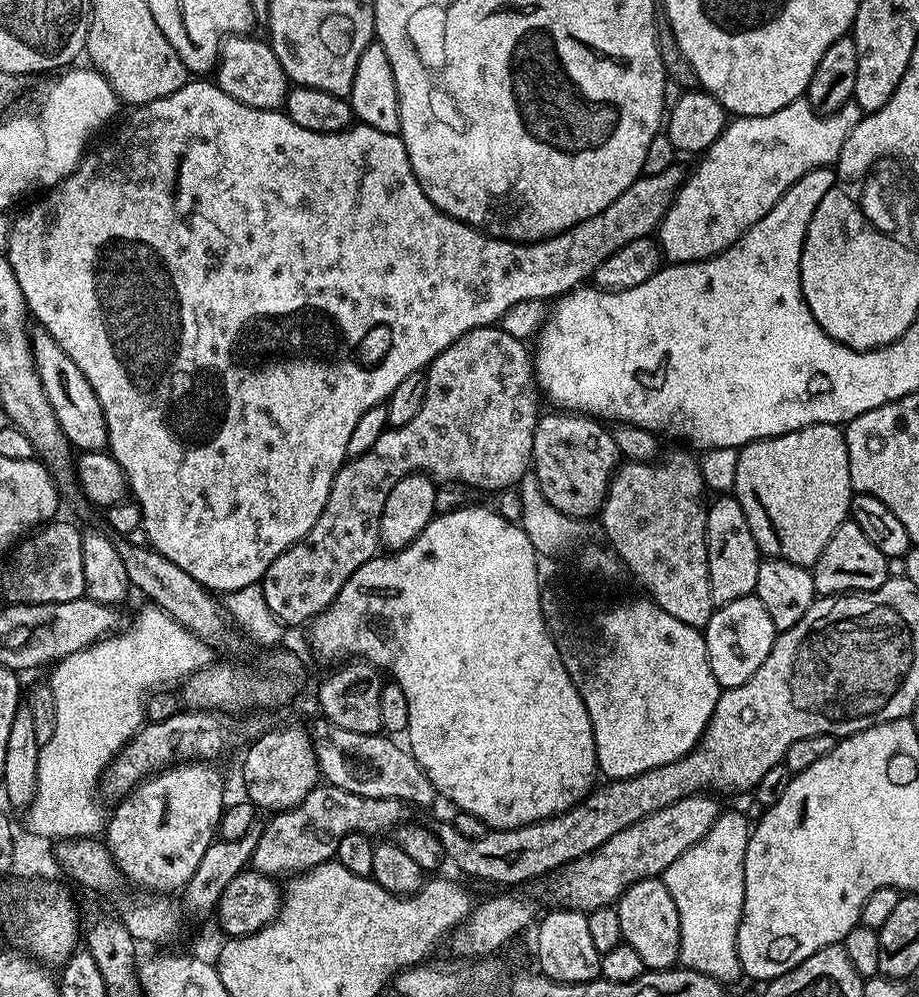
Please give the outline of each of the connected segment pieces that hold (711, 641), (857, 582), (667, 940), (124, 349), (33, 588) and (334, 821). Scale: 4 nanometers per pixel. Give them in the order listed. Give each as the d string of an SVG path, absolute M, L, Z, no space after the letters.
M756 595L743 596L729 604L719 605L713 611L707 628L703 629L706 650L710 658L710 670L721 689L742 686L766 662L766 654L774 646L778 635L766 606Z
M845 522L834 530L834 538L826 542L826 550L817 558L810 571L816 587L817 597L855 594L858 592L873 592L890 579L888 572L890 560L884 556L874 544L853 522Z
M663 879L640 880L634 886L624 889L624 895L615 905L618 922L622 922L623 943L629 944L642 958L645 969L662 972L677 967L680 959L680 923L678 906L670 898Z
M192 78L188 83L174 90L166 98L158 98L149 104L142 104L131 109L132 112L116 128L116 133L105 142L101 148L93 147L85 151L80 157L79 163L63 180L60 181L53 196L44 194L41 200L36 200L16 221L12 224L12 229L8 232L8 249L6 255L10 266L14 270L14 278L18 278L18 286L22 290L24 300L28 303L28 311L40 323L39 327L45 332L49 332L58 342L58 346L64 353L71 358L74 366L82 370L86 382L94 390L98 402L104 411L106 424L108 426L108 448L110 455L122 466L127 485L130 492L134 495L135 503L140 505L140 515L142 517L143 528L148 535L148 544L153 549L160 552L166 559L181 567L186 574L197 580L207 590L213 593L227 594L236 592L239 588L245 588L250 584L260 584L263 581L266 570L274 562L274 558L281 556L292 544L298 543L301 538L312 529L314 522L322 514L322 510L328 501L330 486L336 477L336 471L346 462L347 443L354 428L358 425L358 420L375 404L387 401L389 394L406 378L415 372L424 372L432 360L442 350L449 348L458 338L462 338L472 328L487 328L495 325L510 306L522 300L538 300L541 302L551 301L566 292L571 292L574 288L579 288L585 283L587 278L595 277L598 266L606 262L622 246L634 242L643 236L652 236L659 229L664 215L671 207L682 184L686 180L686 172L680 166L673 166L662 170L662 174L653 176L641 175L640 179L635 180L626 190L626 194L618 194L602 214L594 214L594 218L586 218L580 224L575 224L573 228L558 233L556 236L549 236L546 240L537 240L534 244L517 244L510 240L499 240L496 236L490 236L479 228L472 228L469 224L464 224L461 220L456 220L453 216L447 216L445 212L433 206L430 198L422 190L418 178L412 173L410 158L406 154L406 146L397 134L382 134L382 130L374 130L370 126L357 123L344 132L315 132L306 130L306 126L298 126L298 122L291 120L283 111L271 108L255 108L246 106L238 102L238 98L230 98L220 89L219 83L212 82L207 84L207 79Z
M60 519L37 527L15 545L12 561L4 572L4 596L8 604L61 604L85 595L82 532Z
M318 786L298 807L271 817L272 821L260 832L251 867L273 877L276 872L294 874L315 864L327 864L334 856L334 841L346 838L351 832L373 834L382 831L393 822L396 808L395 800L375 800L333 786Z

